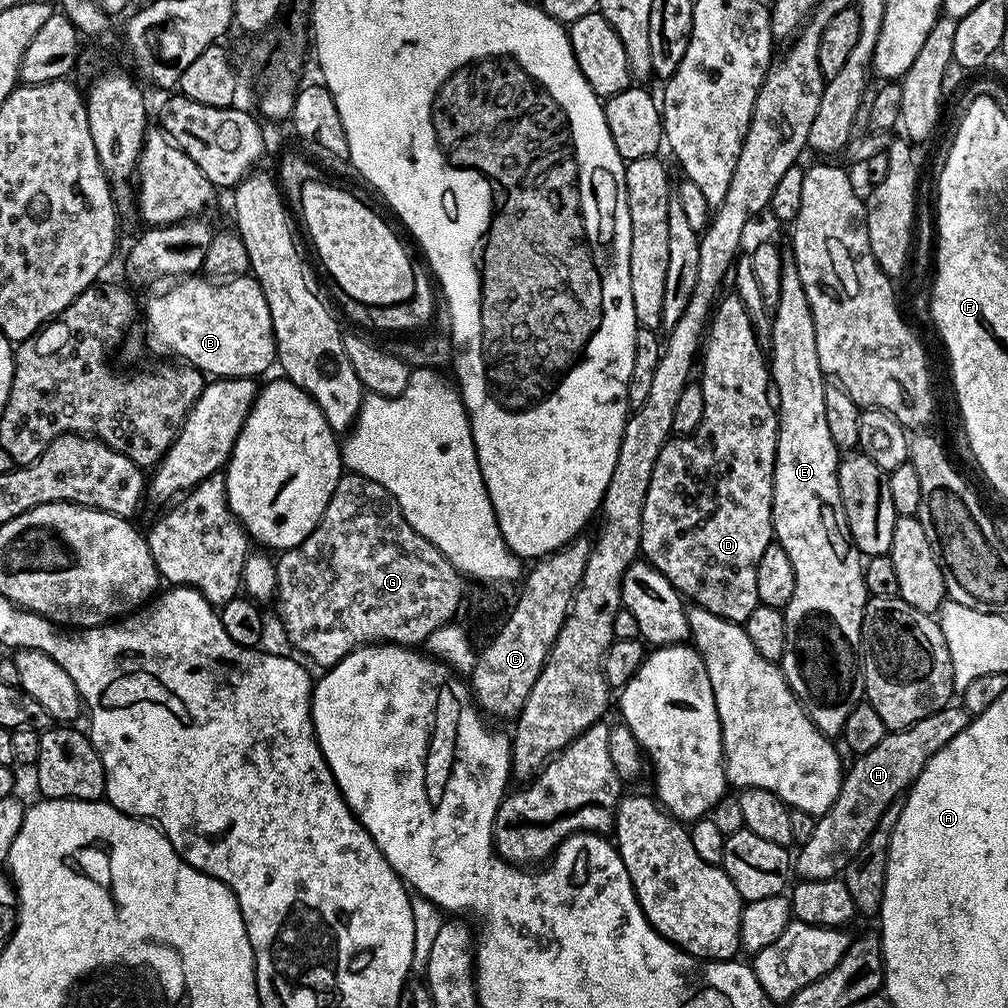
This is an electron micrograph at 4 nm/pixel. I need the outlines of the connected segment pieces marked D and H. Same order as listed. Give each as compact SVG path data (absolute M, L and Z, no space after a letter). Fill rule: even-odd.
M728 294L728 297L721 299L716 304L714 311L710 316L710 327L706 332L706 343L702 348L702 364L704 360L704 369L699 369L698 383L702 386L702 398L706 401L706 410L702 410L702 422L698 422L698 430L694 430L691 436L673 435L662 446L662 450L658 454L658 462L654 462L654 474L650 474L650 490L646 490L646 506L642 506L642 542L640 543L640 556L647 563L652 564L661 574L676 587L676 591L681 596L687 598L692 604L702 606L706 610L710 610L710 614L718 614L718 618L726 618L735 624L744 624L746 618L750 618L752 611L756 609L756 605L760 603L758 598L758 562L762 562L762 554L766 554L766 546L770 546L774 542L774 533L772 530L772 471L776 465L776 430L778 427L778 412L774 407L773 401L770 399L770 368L766 363L765 349L761 348L756 340L756 331L750 322L750 314L746 314L746 306L742 306L742 302L735 294Z
M949 706L930 714L930 718L922 718L922 722L914 722L906 730L888 732L874 746L874 750L866 750L855 757L852 765L847 765L840 781L838 798L834 798L834 806L826 815L817 819L814 834L810 834L810 842L799 845L794 856L794 872L800 880L825 880L837 878L852 861L854 854L862 850L864 843L874 834L878 826L878 818L886 814L886 806L890 802L901 799L908 789L916 783L918 774L950 742L950 738L958 738L962 730L966 730L970 713L963 706Z

